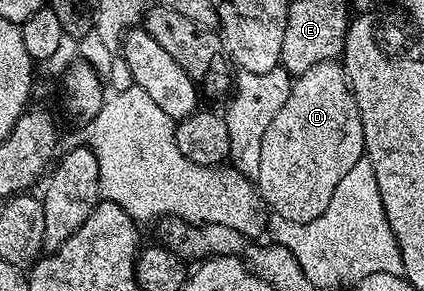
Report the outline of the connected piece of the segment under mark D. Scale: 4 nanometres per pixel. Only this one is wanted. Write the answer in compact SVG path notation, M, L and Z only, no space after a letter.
M330 61L319 65L311 65L304 68L298 75L301 76L296 76L293 79L293 87L289 91L287 101L283 101L283 109L279 109L279 113L275 113L275 121L271 121L271 125L267 125L267 133L263 133L263 153L259 153L259 173L255 177L255 186L266 208L273 215L287 217L287 221L295 221L296 223L310 223L315 221L315 217L319 217L325 212L331 201L331 193L335 193L335 185L339 185L339 180L350 171L351 165L355 165L355 161L363 158L365 138L363 137L363 121L359 117L359 105L355 105L353 90L349 88L345 68L341 66L340 62Z

